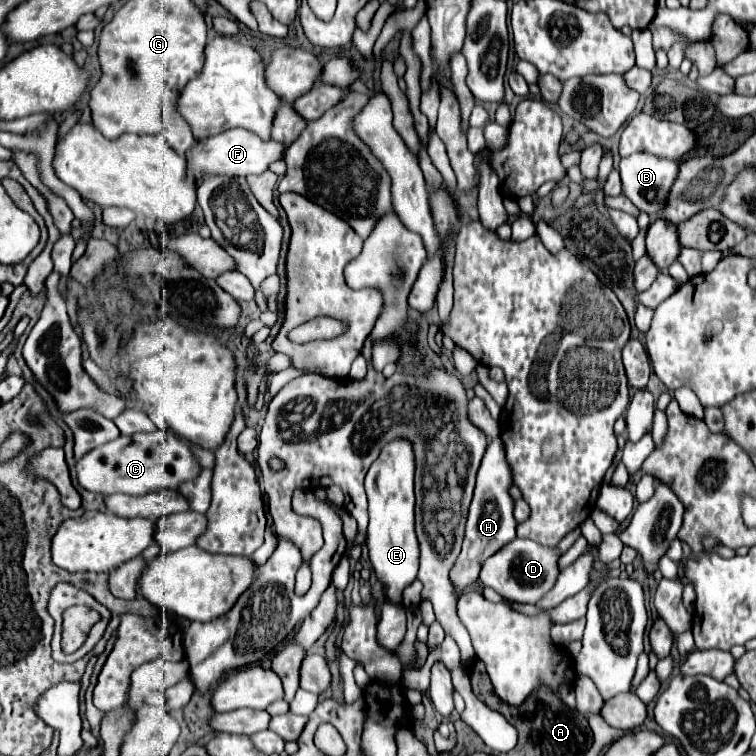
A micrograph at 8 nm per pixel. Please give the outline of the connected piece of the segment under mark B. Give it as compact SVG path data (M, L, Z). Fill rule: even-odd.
M649 153L623 157L619 163L623 195L641 211L657 215L665 205L665 197L675 181L677 169L677 161L659 159Z

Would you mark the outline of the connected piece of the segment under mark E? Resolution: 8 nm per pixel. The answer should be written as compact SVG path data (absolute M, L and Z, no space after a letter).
M395 439L383 447L379 457L373 461L367 473L367 497L369 497L369 529L367 541L369 559L379 581L387 587L387 597L397 603L401 601L403 589L413 583L419 567L419 543L415 537L415 455L409 439Z

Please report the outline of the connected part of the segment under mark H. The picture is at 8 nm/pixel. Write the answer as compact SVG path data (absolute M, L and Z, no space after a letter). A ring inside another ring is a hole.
M495 437L495 439L491 439L491 443L483 455L479 473L477 473L477 487L475 487L475 495L473 495L469 515L467 515L463 549L461 549L461 555L451 571L451 579L457 587L457 595L467 585L477 581L481 565L489 555L499 551L499 547L503 547L503 543L509 543L517 537L515 535L517 521L513 517L513 499L509 495L509 487L511 487L511 469L507 467L507 461L505 461L503 443L499 437Z

